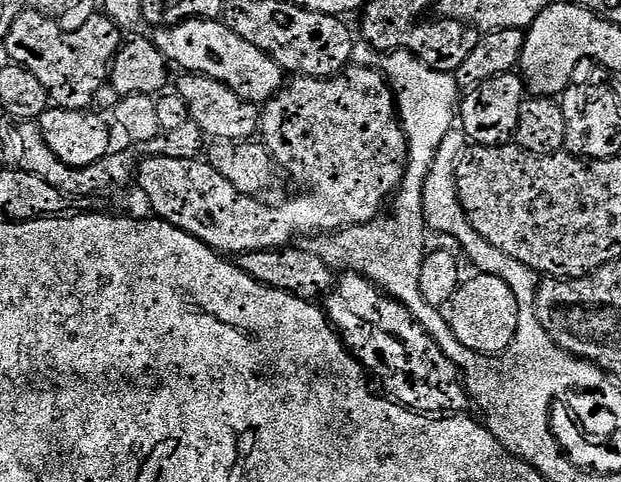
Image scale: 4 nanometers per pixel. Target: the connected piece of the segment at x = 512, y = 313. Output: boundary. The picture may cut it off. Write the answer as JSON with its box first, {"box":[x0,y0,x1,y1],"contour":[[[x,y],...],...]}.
{"box":[447,272,521,356],"contour":[[[480,272],[472,276],[474,278],[470,282],[469,279],[462,281],[457,287],[457,294],[447,314],[449,328],[467,348],[475,352],[494,356],[503,354],[517,339],[521,302],[516,298],[518,295],[515,291],[503,280]]]}

